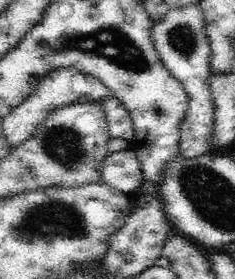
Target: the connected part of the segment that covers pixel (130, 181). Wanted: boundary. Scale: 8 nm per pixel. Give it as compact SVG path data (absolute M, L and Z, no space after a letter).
M135 148L110 154L102 170L104 182L126 194L140 190L146 182L143 164Z

